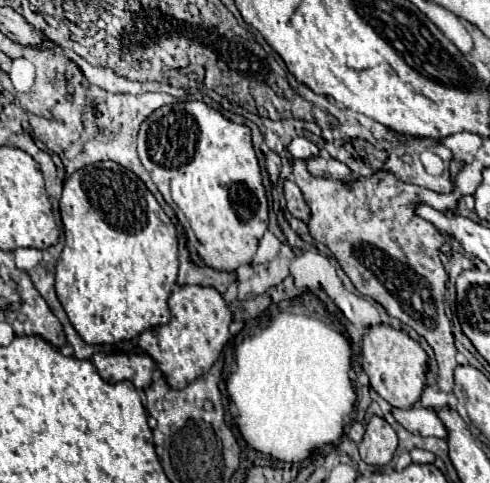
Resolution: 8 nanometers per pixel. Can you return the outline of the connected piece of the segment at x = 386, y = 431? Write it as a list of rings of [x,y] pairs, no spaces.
[[[373,416],[365,428],[365,436],[359,444],[359,454],[367,464],[383,466],[387,464],[397,448],[395,430],[379,416]]]

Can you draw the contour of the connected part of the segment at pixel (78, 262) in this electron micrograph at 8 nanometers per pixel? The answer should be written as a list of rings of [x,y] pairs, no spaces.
[[[111,160],[73,172],[63,184],[61,221],[65,228],[65,246],[57,260],[55,290],[71,324],[87,344],[133,340],[141,332],[171,320],[167,298],[177,280],[177,232],[171,218],[165,216],[139,176]]]

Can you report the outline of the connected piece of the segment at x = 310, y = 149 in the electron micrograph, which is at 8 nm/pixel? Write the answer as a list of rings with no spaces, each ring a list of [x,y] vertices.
[[[295,138],[295,140],[291,140],[291,144],[289,144],[289,154],[293,154],[295,158],[315,158],[315,156],[321,156],[321,150],[313,144],[313,142],[309,142],[307,138]]]

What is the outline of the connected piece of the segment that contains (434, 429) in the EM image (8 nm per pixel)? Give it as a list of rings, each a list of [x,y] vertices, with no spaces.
[[[413,406],[409,410],[393,410],[395,420],[407,428],[413,434],[421,434],[421,436],[435,436],[435,438],[447,438],[447,428],[443,426],[443,422],[439,420],[439,416],[431,410]]]

